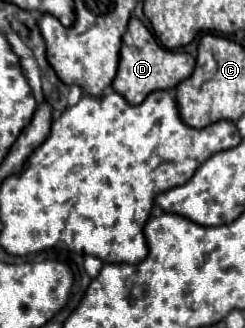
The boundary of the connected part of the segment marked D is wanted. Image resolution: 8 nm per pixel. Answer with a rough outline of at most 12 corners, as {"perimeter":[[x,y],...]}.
{"perimeter":[[135,16],[111,84],[129,104],[173,90],[195,70]]}

